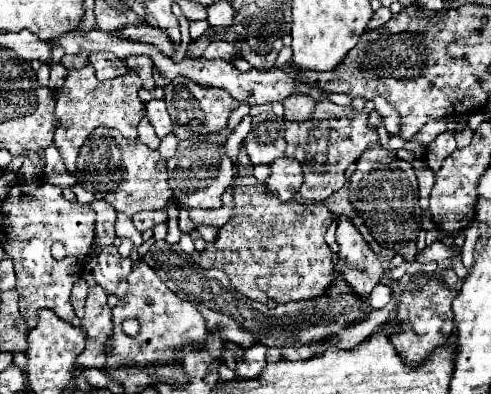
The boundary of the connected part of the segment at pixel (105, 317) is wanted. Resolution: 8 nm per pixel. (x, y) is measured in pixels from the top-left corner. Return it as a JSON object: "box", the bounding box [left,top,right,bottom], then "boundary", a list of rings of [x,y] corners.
{"box":[76,286,112,368],"boundary":[[[94,286],[88,292],[84,318],[82,318],[82,330],[86,332],[86,348],[76,358],[76,368],[106,368],[106,350],[108,340],[112,336],[112,312],[106,304],[108,294]]]}

